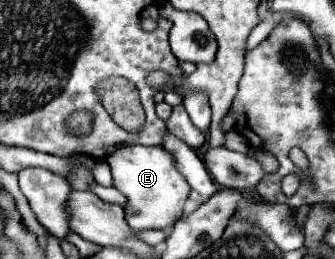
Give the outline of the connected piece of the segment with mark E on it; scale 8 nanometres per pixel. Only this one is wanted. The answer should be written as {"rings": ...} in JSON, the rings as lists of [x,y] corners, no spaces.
{"rings":[[[125,145],[119,147],[113,155],[107,157],[107,163],[113,171],[113,187],[121,191],[127,199],[125,221],[133,231],[143,229],[169,229],[181,215],[183,201],[189,195],[189,183],[175,169],[173,155],[163,147],[145,147],[145,145]]]}

